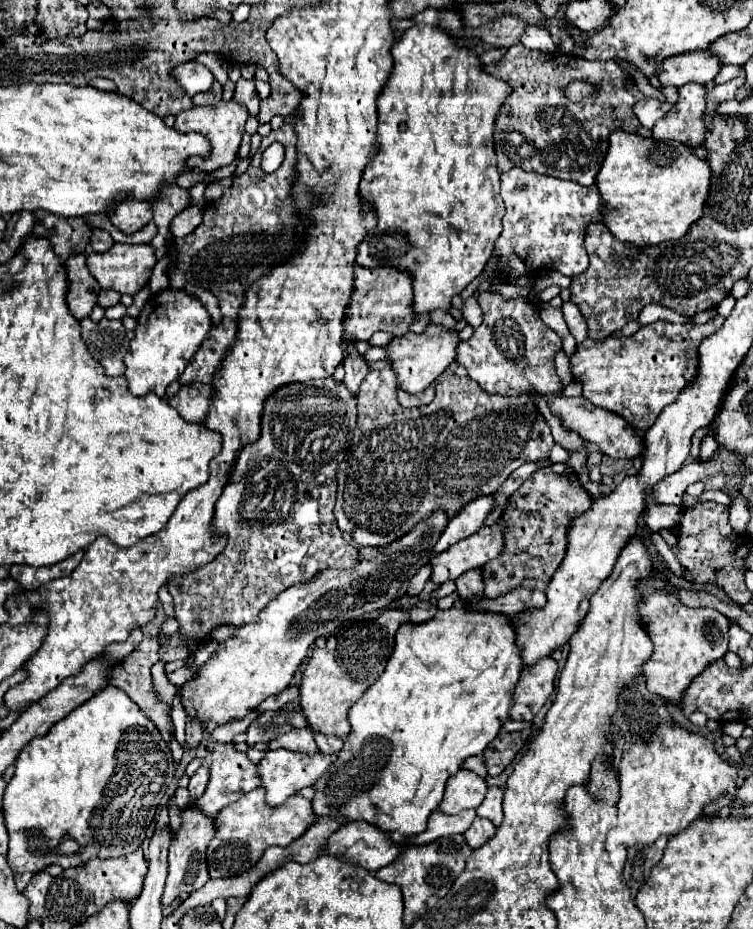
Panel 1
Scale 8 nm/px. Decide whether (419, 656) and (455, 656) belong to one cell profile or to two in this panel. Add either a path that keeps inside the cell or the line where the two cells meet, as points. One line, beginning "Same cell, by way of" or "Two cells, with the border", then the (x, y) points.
Same cell, by way of (436, 653)

